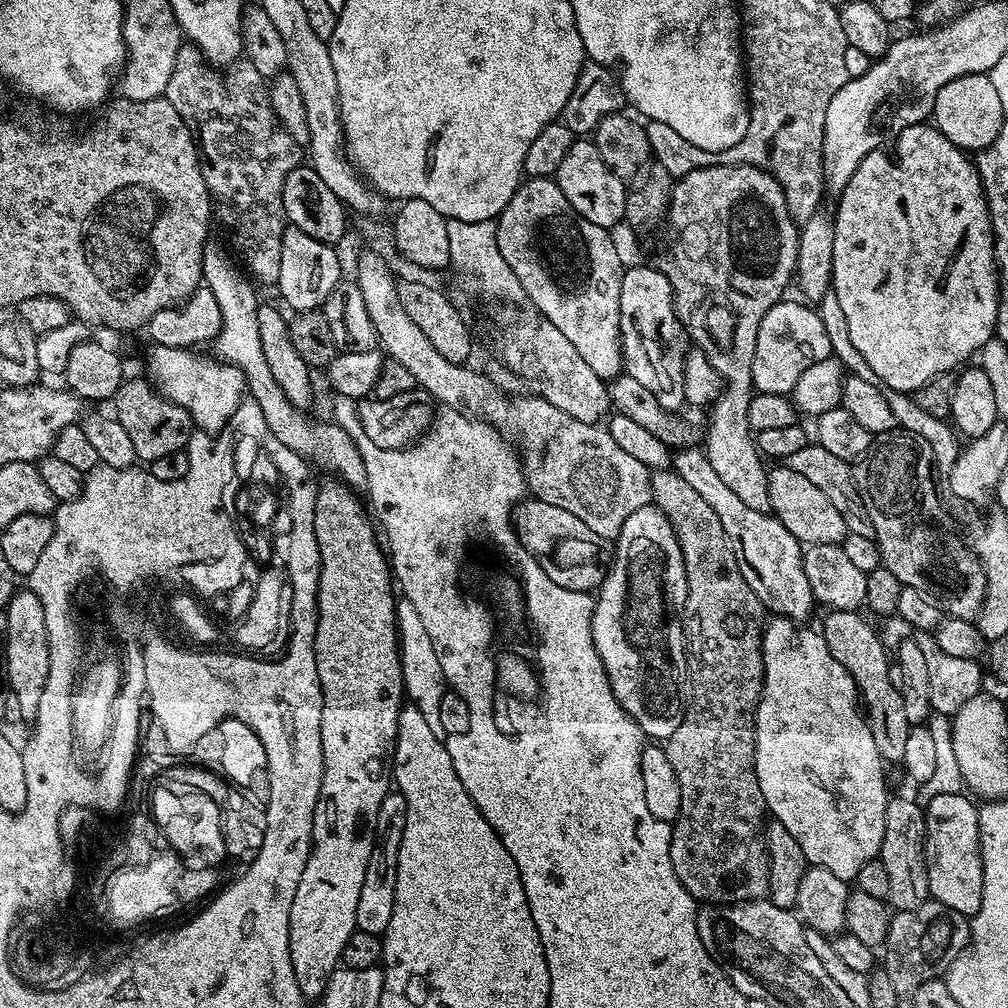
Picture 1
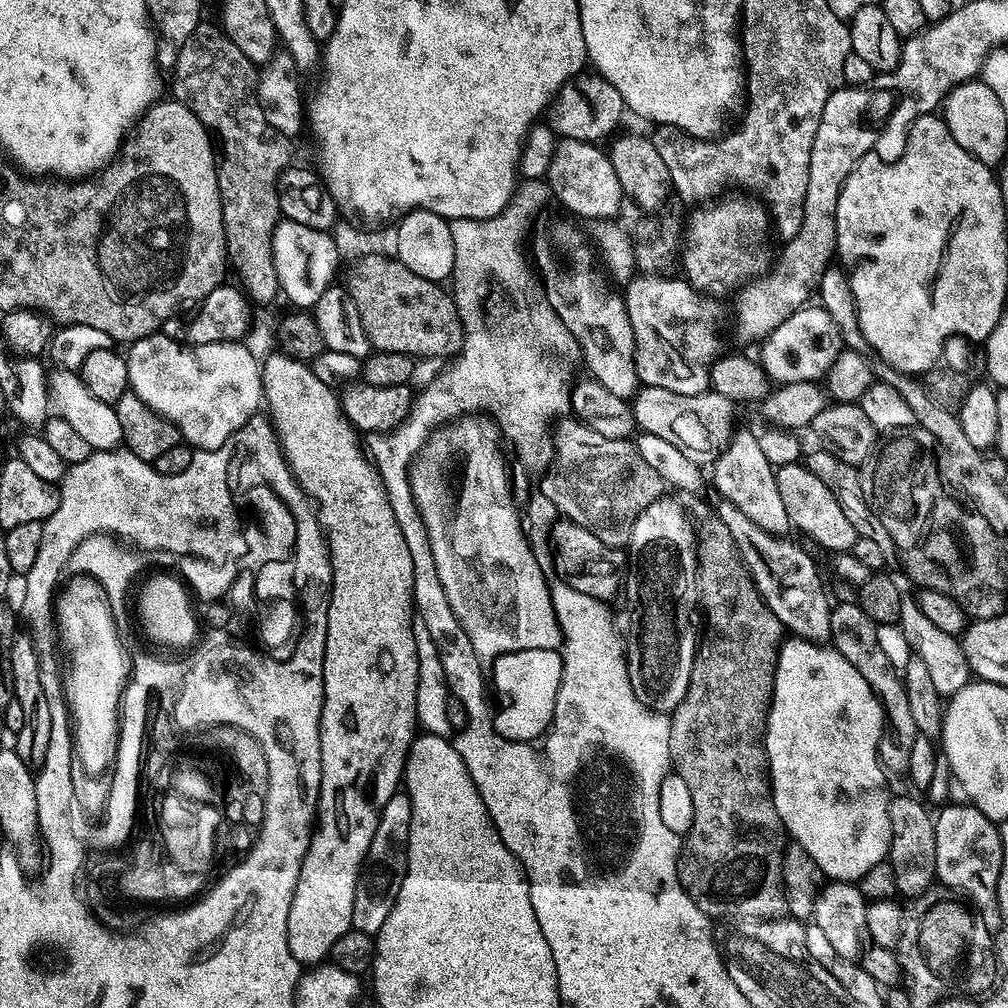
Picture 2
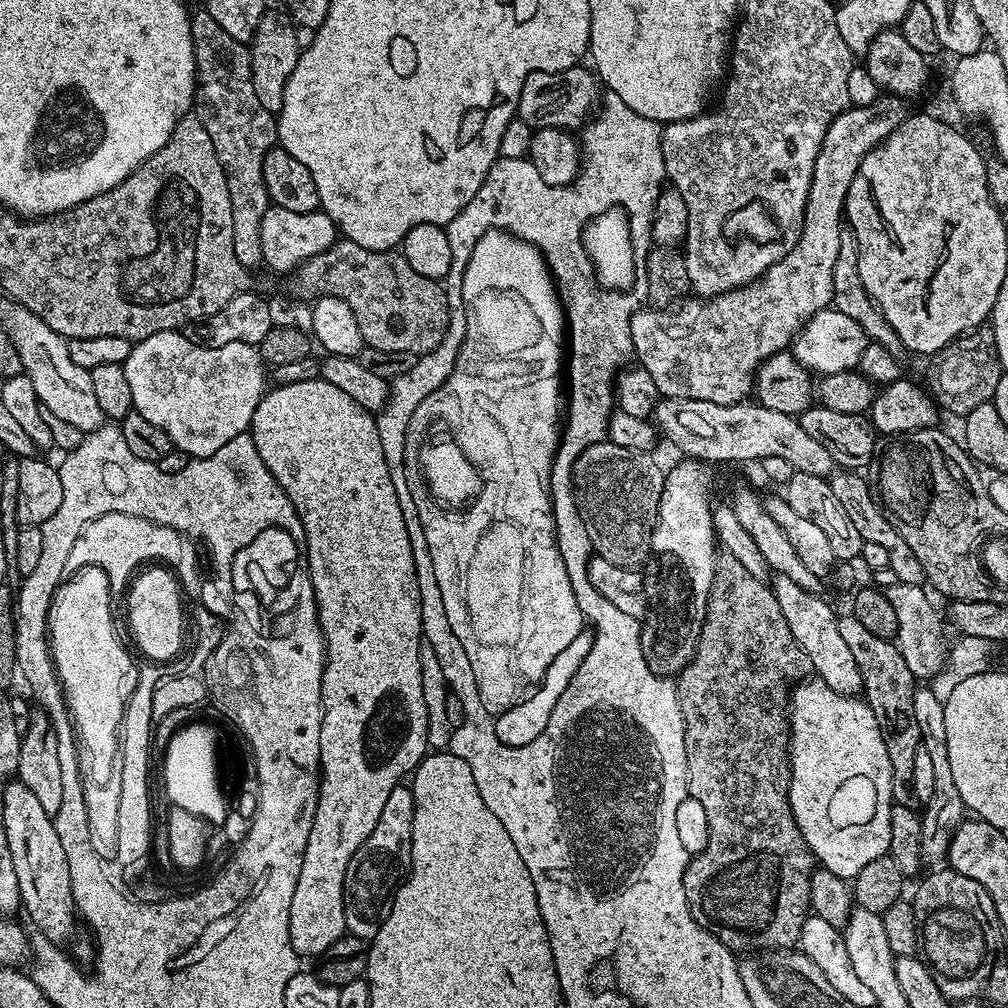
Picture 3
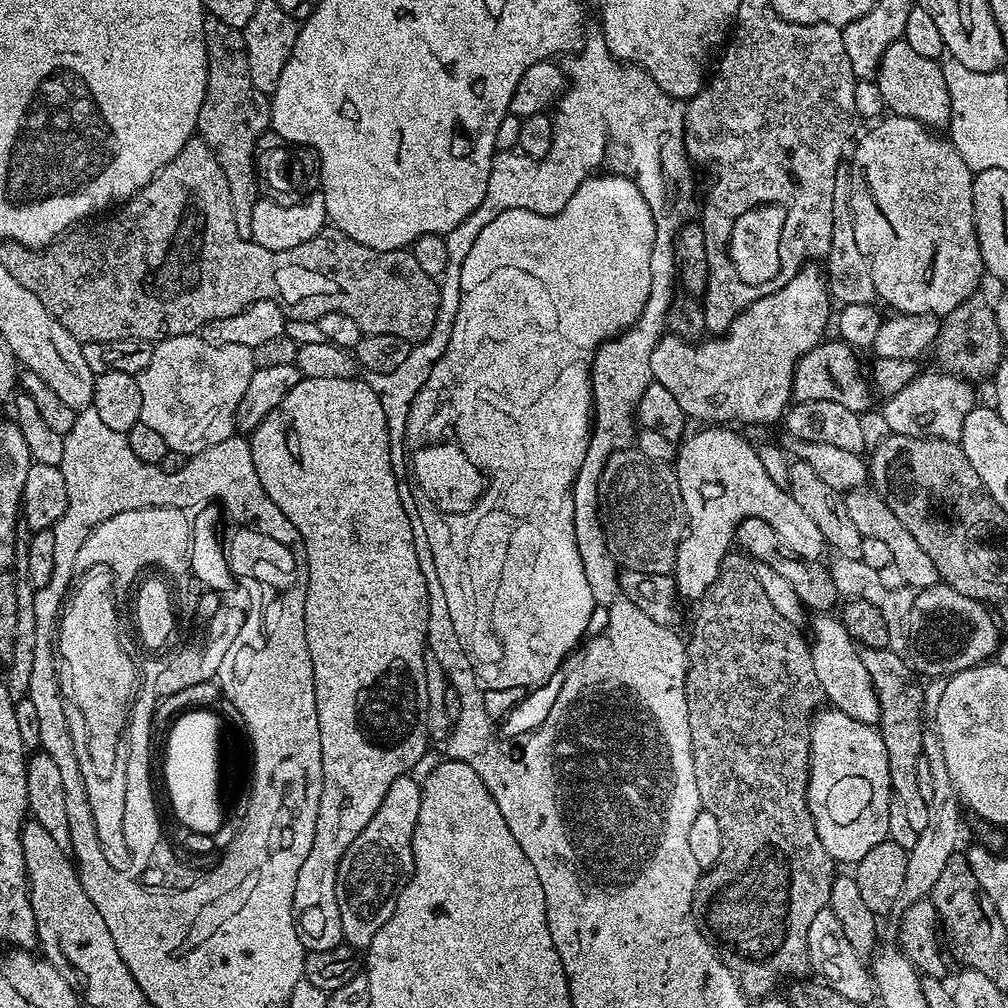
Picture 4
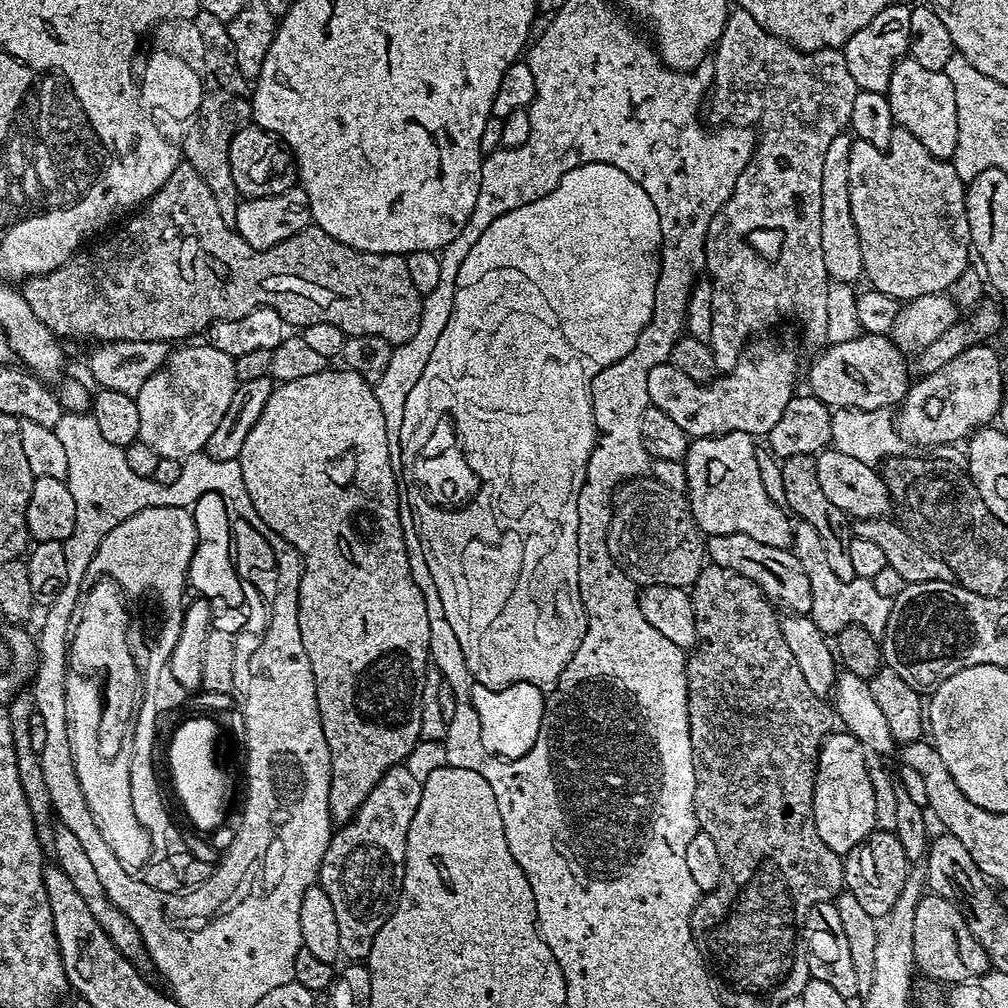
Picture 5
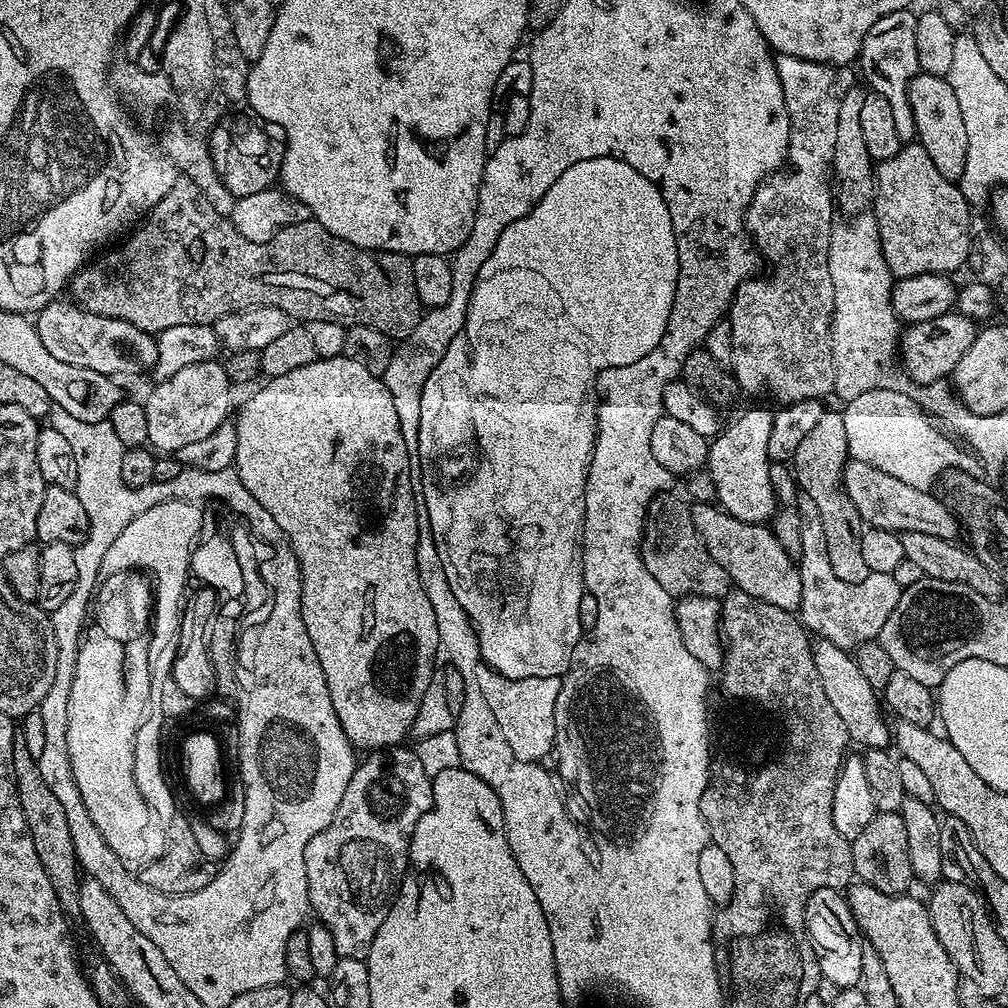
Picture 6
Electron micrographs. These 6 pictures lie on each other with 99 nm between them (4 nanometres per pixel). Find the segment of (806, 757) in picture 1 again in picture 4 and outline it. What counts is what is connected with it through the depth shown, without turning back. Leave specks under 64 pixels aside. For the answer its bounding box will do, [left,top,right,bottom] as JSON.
[808,710,894,866]

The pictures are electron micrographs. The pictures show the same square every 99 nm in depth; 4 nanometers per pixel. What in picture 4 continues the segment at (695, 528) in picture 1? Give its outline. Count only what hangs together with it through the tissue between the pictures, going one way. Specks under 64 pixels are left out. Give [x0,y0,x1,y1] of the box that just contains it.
[684,551,834,998]

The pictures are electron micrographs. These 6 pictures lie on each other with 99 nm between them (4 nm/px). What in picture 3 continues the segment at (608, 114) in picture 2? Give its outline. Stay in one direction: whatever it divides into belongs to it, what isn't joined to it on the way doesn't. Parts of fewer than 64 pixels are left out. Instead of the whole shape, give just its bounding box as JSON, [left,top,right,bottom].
[516,66,602,130]

